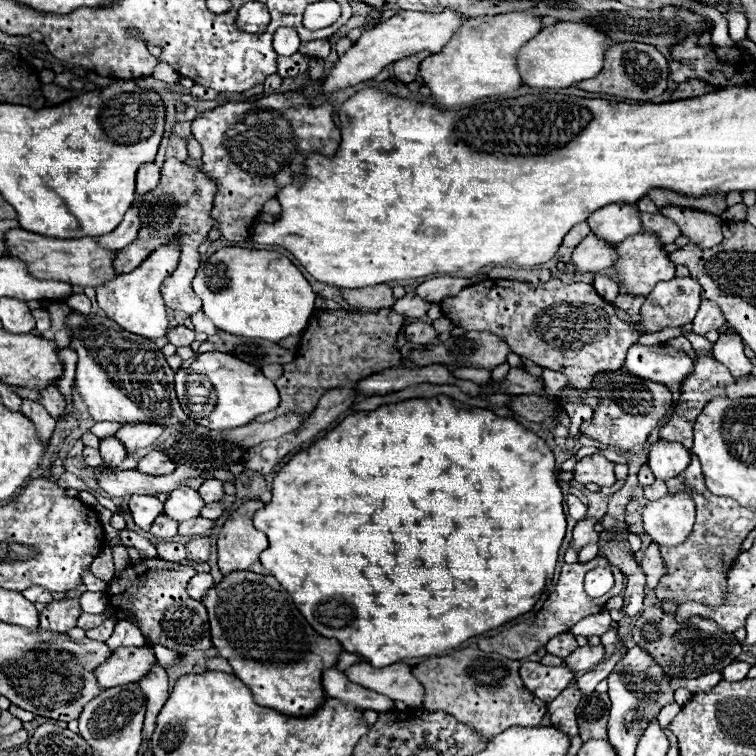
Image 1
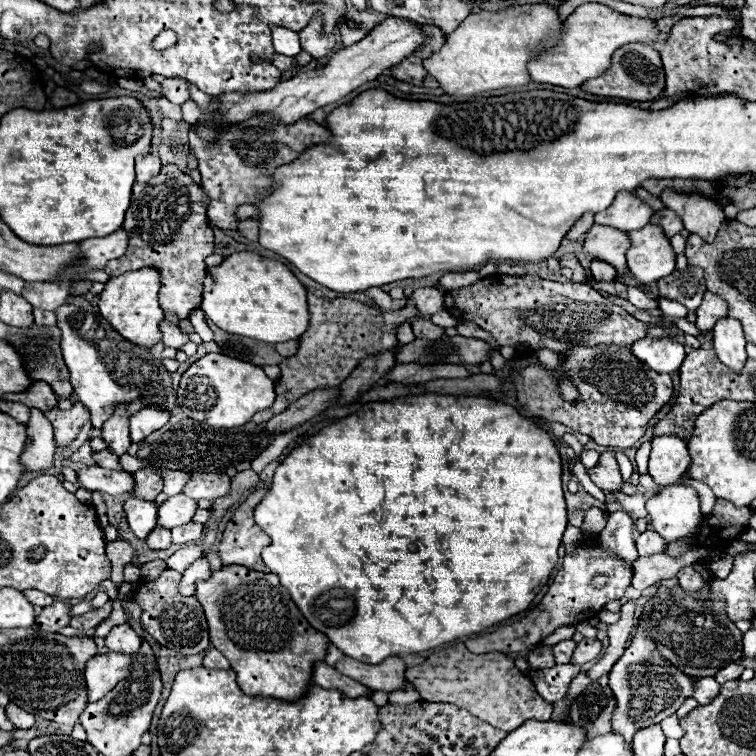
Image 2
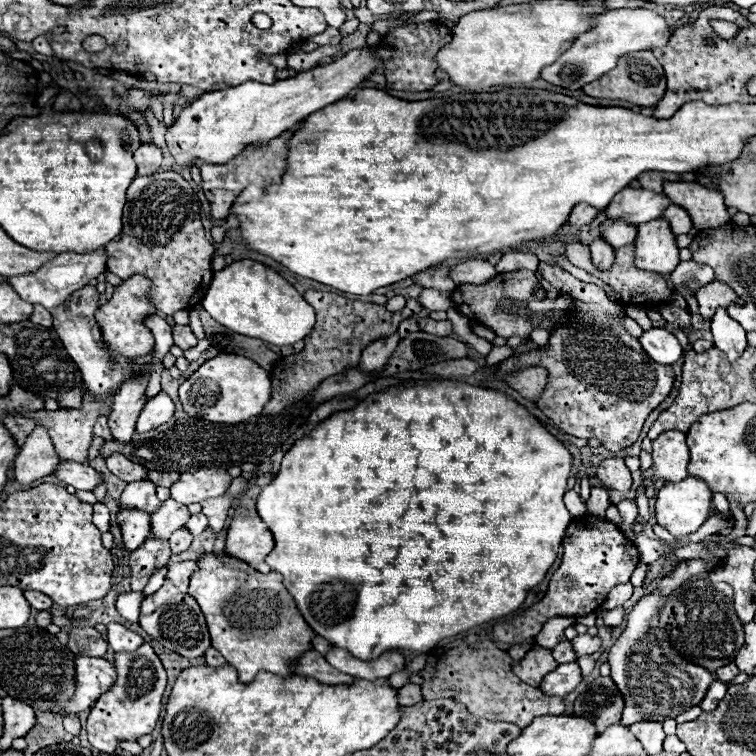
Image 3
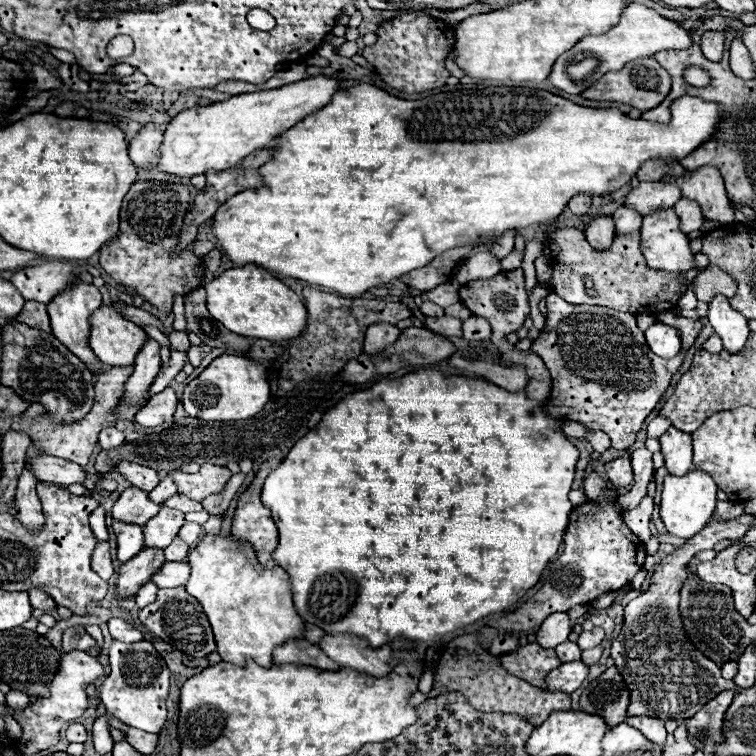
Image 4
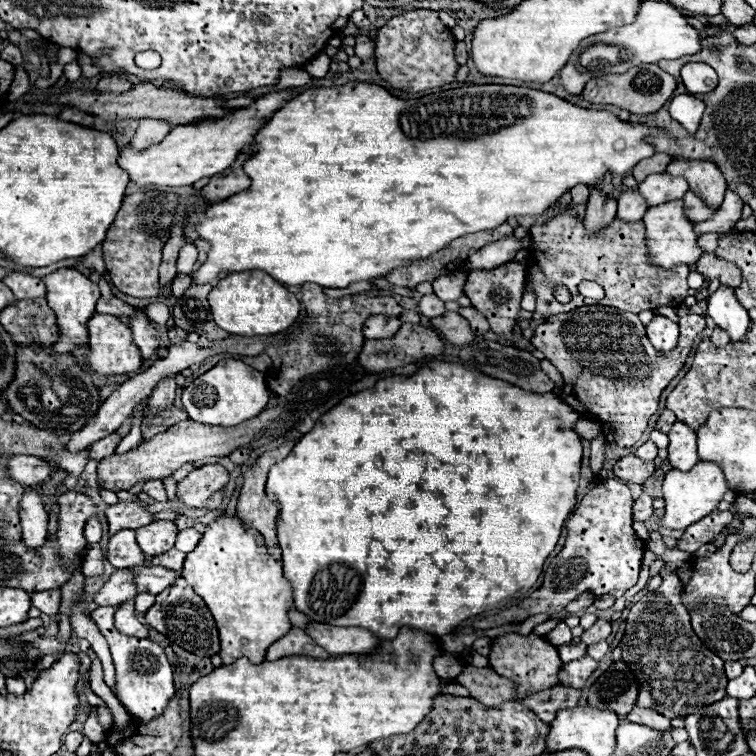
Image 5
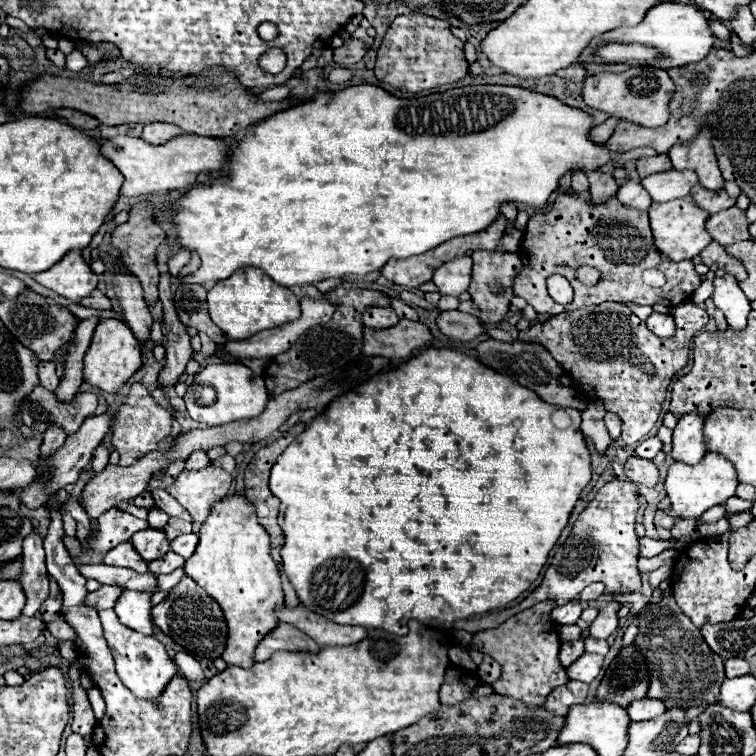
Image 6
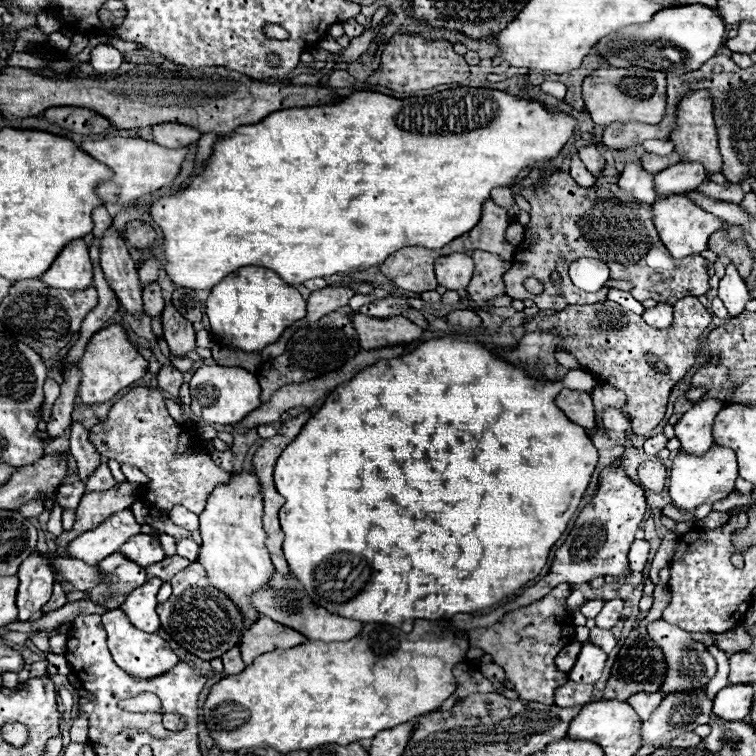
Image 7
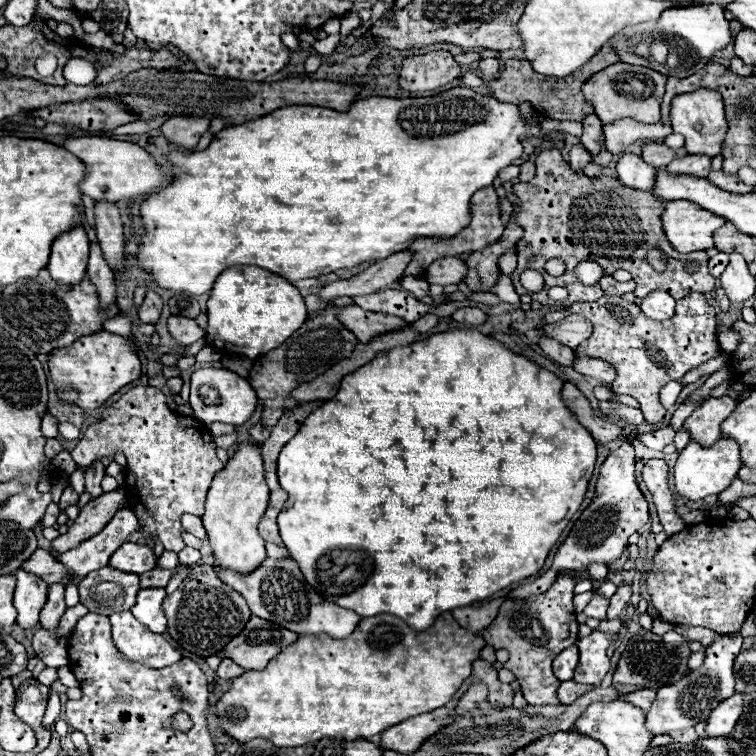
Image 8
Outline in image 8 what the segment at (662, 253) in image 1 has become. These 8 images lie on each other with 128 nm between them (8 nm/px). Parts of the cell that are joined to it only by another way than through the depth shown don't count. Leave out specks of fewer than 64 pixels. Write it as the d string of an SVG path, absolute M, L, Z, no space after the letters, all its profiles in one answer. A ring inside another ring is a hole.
M674 200L666 204L666 212L662 214L662 226L672 242L672 246L682 252L696 252L714 248L712 234L726 220L704 210L698 204L690 204L688 200Z

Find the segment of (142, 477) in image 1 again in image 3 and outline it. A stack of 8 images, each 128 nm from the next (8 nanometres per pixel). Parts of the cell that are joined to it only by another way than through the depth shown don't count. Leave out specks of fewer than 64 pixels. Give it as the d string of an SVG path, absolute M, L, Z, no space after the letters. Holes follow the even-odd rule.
M66 460L58 464L52 476L60 482L66 482L68 486L74 486L76 490L92 490L94 486L98 486L98 482L102 482L102 474L90 468L88 464L74 464Z

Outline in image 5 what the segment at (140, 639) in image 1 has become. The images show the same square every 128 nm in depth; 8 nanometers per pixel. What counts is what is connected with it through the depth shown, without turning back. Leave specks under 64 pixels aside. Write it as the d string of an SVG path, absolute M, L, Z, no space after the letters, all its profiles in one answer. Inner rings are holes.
M134 598L122 602L116 608L114 614L114 624L120 632L128 634L128 636L136 636L136 638L148 638L148 628L144 624L140 624L140 620L136 618L136 608L134 608Z

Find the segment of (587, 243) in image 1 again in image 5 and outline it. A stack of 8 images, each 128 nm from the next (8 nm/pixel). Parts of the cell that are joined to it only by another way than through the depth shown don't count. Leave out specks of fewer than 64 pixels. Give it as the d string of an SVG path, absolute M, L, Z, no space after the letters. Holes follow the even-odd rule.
M626 190L618 196L618 218L626 222L636 222L644 216L648 204L638 190Z

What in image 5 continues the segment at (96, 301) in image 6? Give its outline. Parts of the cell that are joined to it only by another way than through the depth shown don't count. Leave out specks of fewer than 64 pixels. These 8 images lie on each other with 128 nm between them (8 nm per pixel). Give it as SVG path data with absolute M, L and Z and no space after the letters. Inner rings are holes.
M100 298L98 300L98 314L112 314L112 316L126 314L126 316L132 316L132 312L134 312L134 308L120 298L110 298L110 300Z

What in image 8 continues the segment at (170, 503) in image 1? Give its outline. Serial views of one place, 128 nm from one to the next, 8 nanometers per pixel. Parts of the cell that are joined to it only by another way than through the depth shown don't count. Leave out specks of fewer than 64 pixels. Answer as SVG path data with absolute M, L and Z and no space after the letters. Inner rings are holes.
M126 542L114 556L110 558L112 568L120 572L130 572L130 574L142 574L152 568L156 568L156 556L148 546L138 546L136 542Z

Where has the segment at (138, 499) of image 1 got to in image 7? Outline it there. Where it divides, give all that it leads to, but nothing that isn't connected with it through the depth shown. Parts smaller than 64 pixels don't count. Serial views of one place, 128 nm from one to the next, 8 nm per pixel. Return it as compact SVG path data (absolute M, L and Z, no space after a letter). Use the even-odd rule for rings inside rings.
M122 554L108 556L102 564L98 564L98 570L104 574L106 584L98 584L88 590L88 600L104 606L106 610L120 608L126 596L146 582L144 568L130 564L130 560L124 560Z

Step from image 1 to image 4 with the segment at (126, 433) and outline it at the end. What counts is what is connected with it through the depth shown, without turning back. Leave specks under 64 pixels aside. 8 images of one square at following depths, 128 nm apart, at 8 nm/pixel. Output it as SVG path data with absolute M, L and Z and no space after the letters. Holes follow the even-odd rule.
M166 388L164 392L152 396L152 400L136 412L134 422L138 422L144 428L160 426L160 424L172 420L172 414L176 410L176 404L178 404L178 398L176 398L174 390L172 388Z

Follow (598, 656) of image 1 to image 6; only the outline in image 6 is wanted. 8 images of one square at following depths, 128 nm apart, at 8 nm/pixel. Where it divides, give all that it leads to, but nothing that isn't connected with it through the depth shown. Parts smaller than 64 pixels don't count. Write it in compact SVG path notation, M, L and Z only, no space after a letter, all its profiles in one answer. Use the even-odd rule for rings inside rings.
M610 602L604 608L600 608L598 618L590 624L590 636L594 638L608 638L612 632L616 632L618 628L618 610L620 610L620 602Z

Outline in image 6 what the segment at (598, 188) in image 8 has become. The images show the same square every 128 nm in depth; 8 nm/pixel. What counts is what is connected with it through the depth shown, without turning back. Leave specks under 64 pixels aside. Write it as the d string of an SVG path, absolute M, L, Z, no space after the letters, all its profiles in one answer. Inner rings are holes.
M558 194L554 204L548 210L534 212L528 220L524 240L518 248L518 256L522 260L522 270L514 276L512 288L514 294L524 298L528 304L536 308L538 314L556 316L564 312L564 306L558 306L546 292L546 278L552 274L562 274L574 288L574 300L570 302L572 308L594 306L602 302L636 302L640 306L664 304L670 308L682 304L690 296L684 292L694 292L702 276L696 274L694 262L688 262L688 276L686 276L686 262L668 262L654 246L648 212L638 212L634 208L626 208L618 202L616 196L604 200L602 204L594 204L592 200L578 196L578 194ZM666 262L666 284L662 288L652 288L642 282L642 272L648 268L660 268ZM578 266L596 266L602 270L602 282L594 288L582 286L574 278L574 270ZM682 266L682 276L680 276ZM668 286L684 286L668 288Z

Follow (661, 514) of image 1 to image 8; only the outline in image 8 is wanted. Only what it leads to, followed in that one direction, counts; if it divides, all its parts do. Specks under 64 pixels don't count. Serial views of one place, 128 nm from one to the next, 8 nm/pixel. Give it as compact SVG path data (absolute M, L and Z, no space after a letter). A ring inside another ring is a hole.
M720 438L710 448L704 448L696 440L690 440L688 446L680 452L676 466L674 466L676 492L692 502L702 500L704 496L710 496L710 494L720 494L722 490L726 490L730 486L730 482L738 474L740 466L742 466L742 462L740 462L740 452L738 452L736 440Z

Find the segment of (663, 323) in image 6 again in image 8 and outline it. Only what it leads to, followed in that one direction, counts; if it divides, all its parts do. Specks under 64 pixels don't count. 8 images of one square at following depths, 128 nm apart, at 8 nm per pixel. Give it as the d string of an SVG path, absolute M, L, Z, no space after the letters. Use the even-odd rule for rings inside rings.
M664 290L650 292L646 298L642 298L642 304L640 304L642 312L646 312L646 316L658 322L674 316L674 306L676 306L676 300Z

